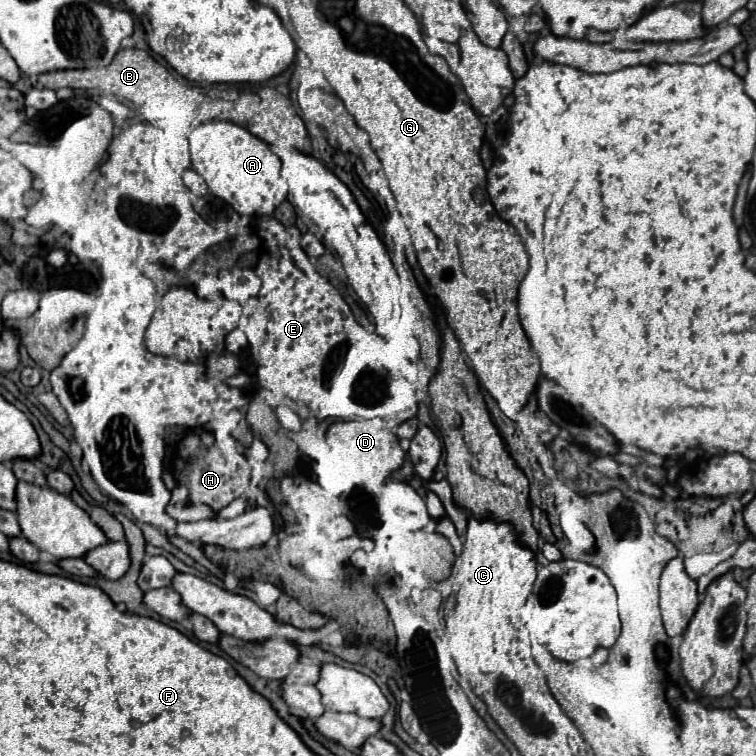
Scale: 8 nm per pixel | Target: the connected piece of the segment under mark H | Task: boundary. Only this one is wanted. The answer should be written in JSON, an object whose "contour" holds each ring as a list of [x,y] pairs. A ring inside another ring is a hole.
{"contour":[[[191,431],[185,435],[185,439],[177,447],[177,481],[181,481],[189,491],[191,491],[191,501],[193,503],[207,503],[213,507],[213,511],[223,509],[229,505],[235,497],[243,493],[243,487],[247,487],[250,482],[251,468],[243,455],[233,452],[229,455],[229,460],[225,462],[223,455],[215,449],[215,439],[207,431]]]}

